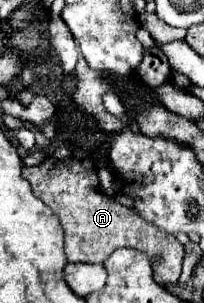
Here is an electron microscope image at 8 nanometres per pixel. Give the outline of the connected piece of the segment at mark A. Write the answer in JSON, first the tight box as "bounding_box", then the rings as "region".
{"bounding_box":[22,144,184,284],"region":[[[64,144],[38,166],[24,166],[22,176],[32,184],[34,194],[60,218],[66,234],[68,262],[104,262],[116,248],[134,248],[148,254],[158,284],[178,282],[184,246],[172,234],[164,234],[164,230],[156,230],[156,226],[144,222],[132,208],[122,206],[114,198],[104,198],[96,164],[87,151]]]}

